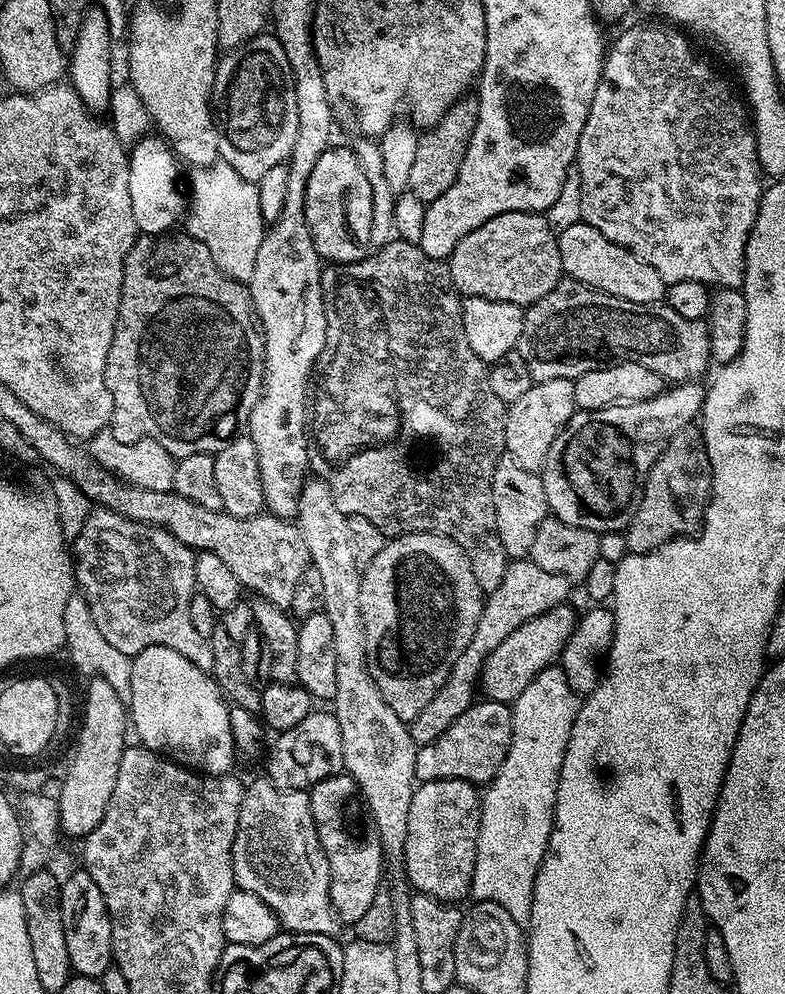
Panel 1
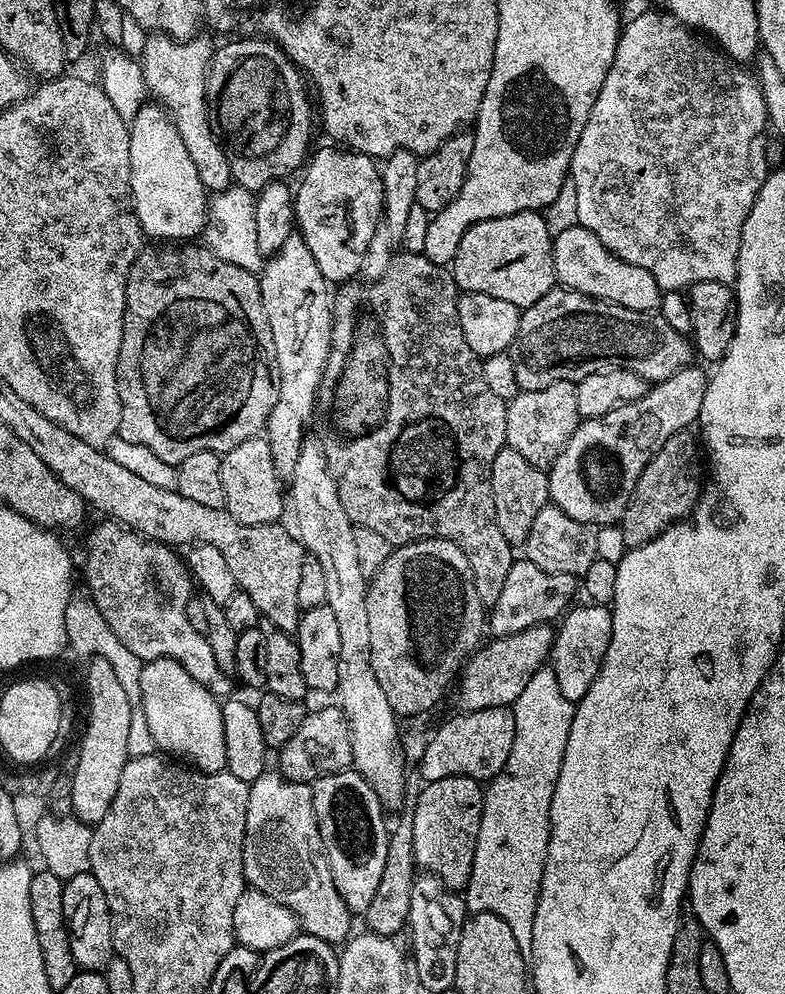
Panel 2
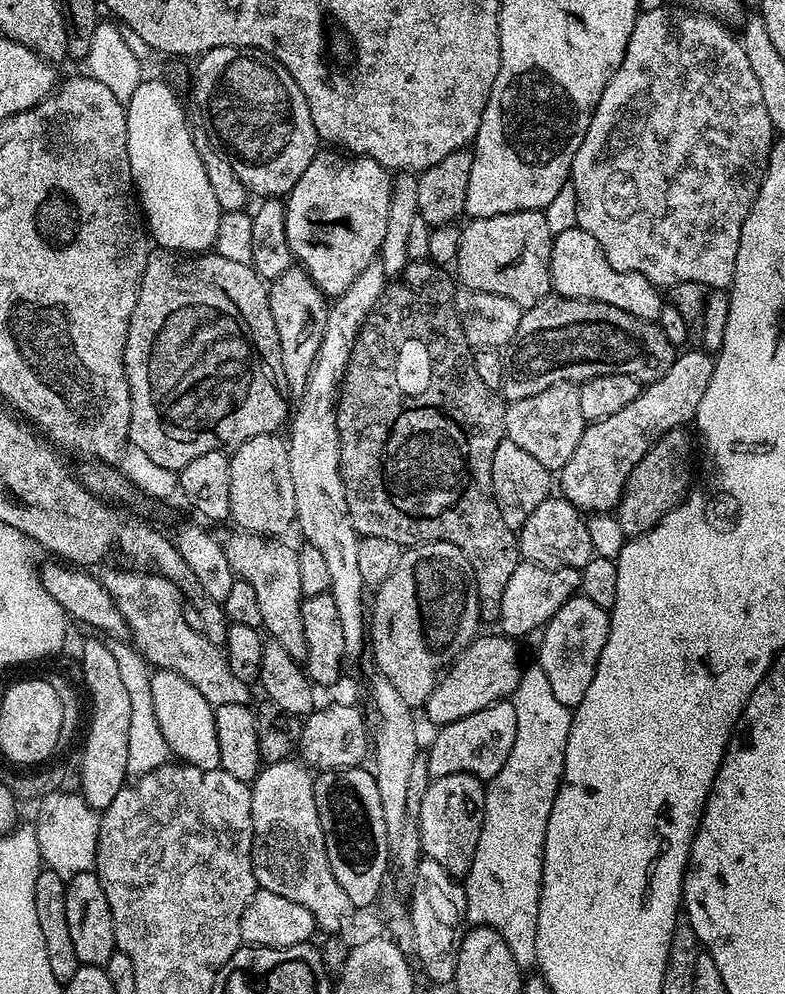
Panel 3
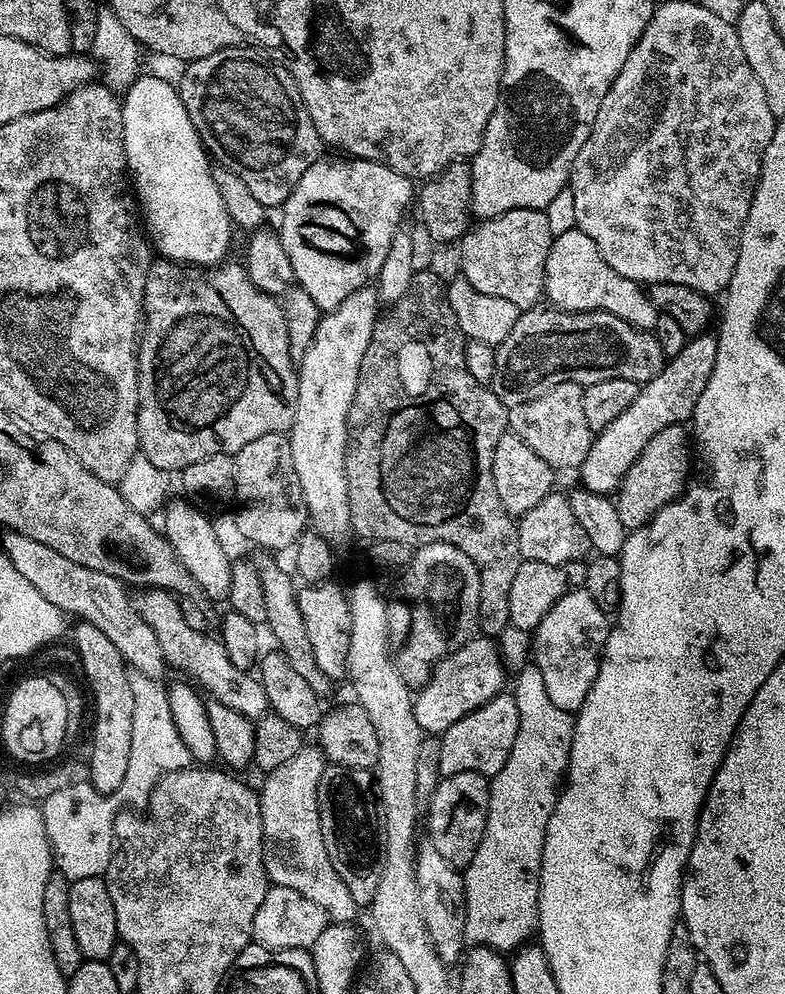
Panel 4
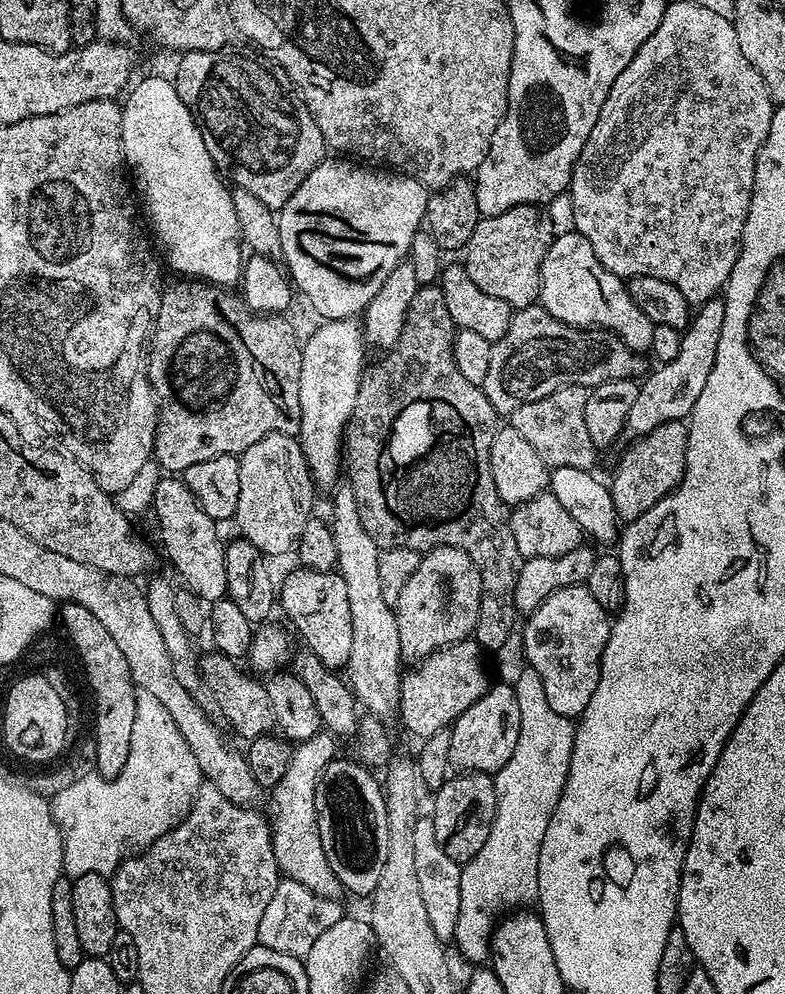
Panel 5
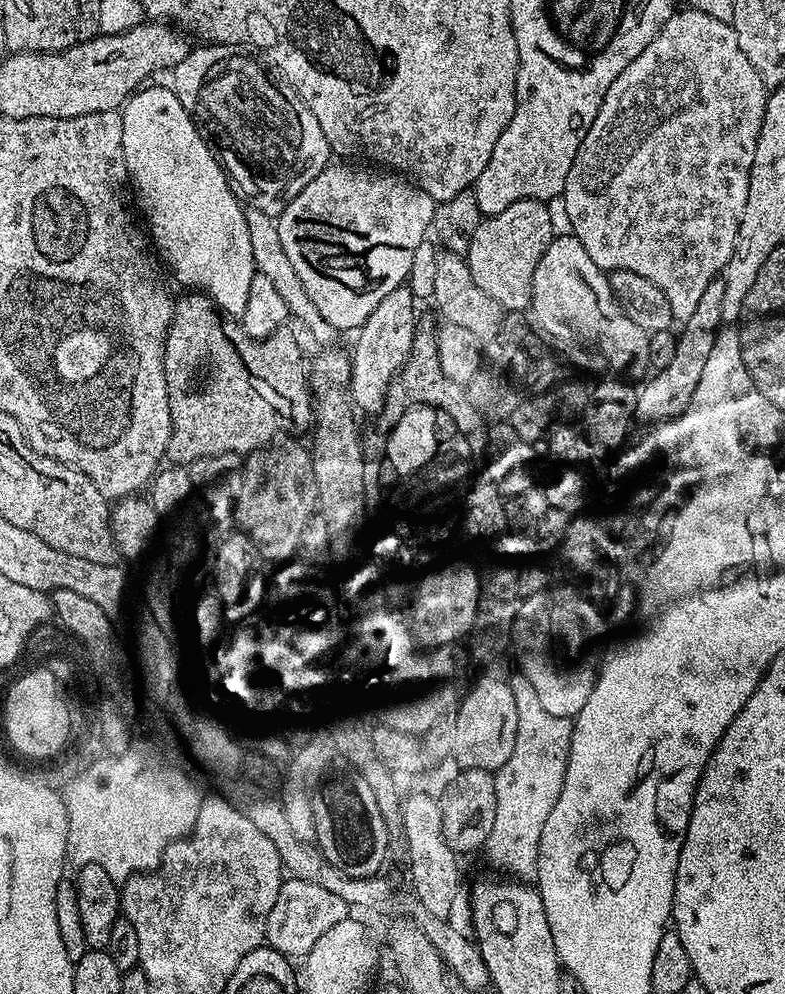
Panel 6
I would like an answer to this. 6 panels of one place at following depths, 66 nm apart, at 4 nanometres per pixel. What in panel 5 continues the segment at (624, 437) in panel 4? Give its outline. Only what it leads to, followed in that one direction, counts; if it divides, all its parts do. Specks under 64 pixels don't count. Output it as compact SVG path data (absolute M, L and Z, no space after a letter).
M723 295L715 296L699 305L692 313L692 320L688 327L682 332L682 346L678 350L678 355L674 362L661 364L655 370L647 373L646 379L640 384L638 399L634 401L634 407L630 409L627 431L633 432L633 437L639 438L648 435L658 426L666 422L675 420L687 421L694 410L694 402L698 402L698 397L702 395L702 389L706 386L706 378L710 378L710 370L714 368L714 354L718 354L718 334L722 330L722 322L726 318L726 306Z

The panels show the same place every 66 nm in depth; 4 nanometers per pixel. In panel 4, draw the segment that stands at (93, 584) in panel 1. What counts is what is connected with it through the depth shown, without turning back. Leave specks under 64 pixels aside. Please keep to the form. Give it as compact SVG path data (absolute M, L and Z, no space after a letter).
M149 588L141 593L140 600L138 596L135 601L136 608L146 626L154 630L154 638L158 638L158 646L162 646L164 663L169 669L177 668L178 671L185 672L189 676L185 677L197 689L203 690L209 697L222 702L223 706L236 710L253 722L269 711L262 682L251 671L238 670L238 666L230 662L219 639L212 637L211 640L211 635L186 626L186 621L182 619L180 600L173 593L162 588Z

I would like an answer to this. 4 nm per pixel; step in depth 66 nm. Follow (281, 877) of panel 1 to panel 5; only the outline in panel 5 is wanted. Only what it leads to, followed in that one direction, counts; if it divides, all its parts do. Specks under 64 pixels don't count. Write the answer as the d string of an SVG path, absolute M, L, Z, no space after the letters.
M327 730L314 734L314 738L306 742L296 744L292 750L290 766L286 766L286 774L282 774L282 782L278 782L270 792L270 827L276 865L287 879L302 882L306 890L331 900L340 900L345 890L334 870L330 870L330 862L326 862L326 850L322 850L322 834L318 834L314 794L322 770L326 770L331 760L337 759L336 744L337 737Z

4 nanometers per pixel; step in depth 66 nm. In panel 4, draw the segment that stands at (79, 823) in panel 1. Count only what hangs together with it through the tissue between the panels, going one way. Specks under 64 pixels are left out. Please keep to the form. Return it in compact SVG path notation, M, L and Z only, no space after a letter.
M83 622L75 625L72 640L76 643L76 652L80 655L78 667L88 671L92 687L95 688L99 700L100 719L96 727L95 761L92 763L96 784L103 789L116 788L121 777L125 775L124 767L130 766L129 715L134 702L134 690L130 690L129 669L118 654L118 648L98 626L90 626Z

